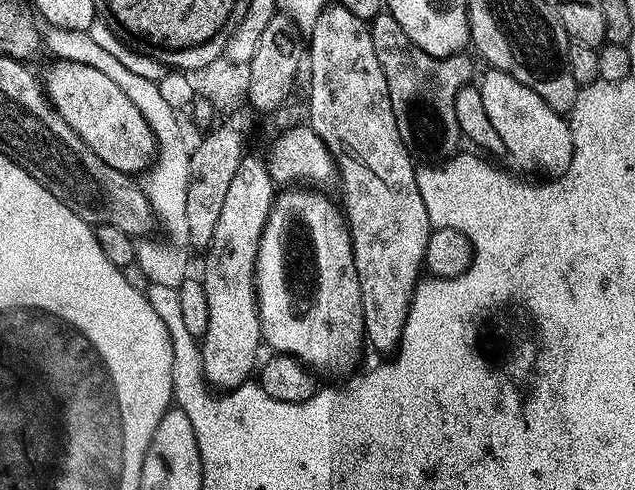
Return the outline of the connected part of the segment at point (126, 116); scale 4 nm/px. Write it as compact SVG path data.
M54 58L51 63L53 64L43 74L43 86L49 96L49 103L59 113L59 117L63 117L63 121L67 121L67 125L71 125L71 129L75 129L75 133L79 133L79 137L87 141L95 157L103 157L103 161L107 161L111 169L119 169L130 177L150 170L157 157L157 139L143 113L135 109L135 101L131 101L131 97L127 97L127 93L123 93L123 89L119 89L119 85L115 85L115 81L107 77L107 73L99 73L99 69L93 69L91 65L60 58Z

